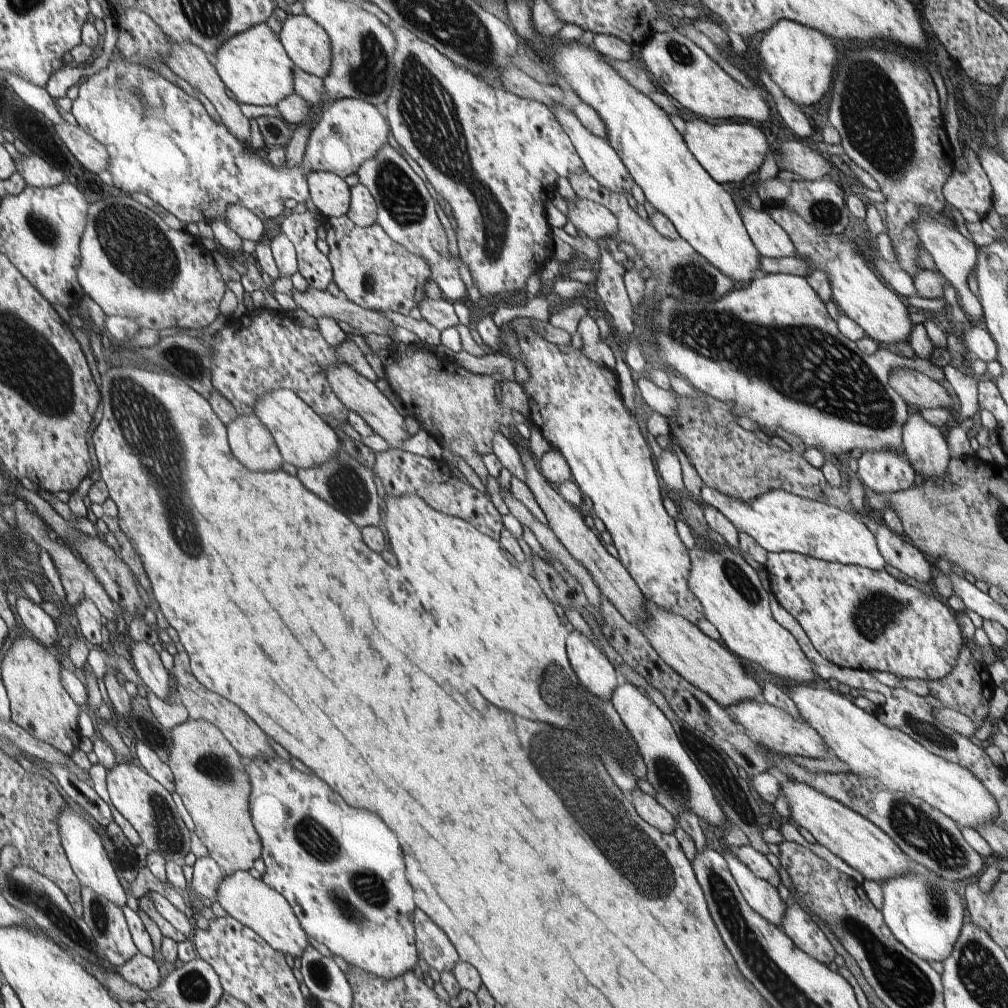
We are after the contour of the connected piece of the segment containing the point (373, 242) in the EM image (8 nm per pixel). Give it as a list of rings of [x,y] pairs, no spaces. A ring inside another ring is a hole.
[[[346,214],[329,217],[323,224],[327,231],[326,240],[330,248],[327,256],[333,268],[333,280],[348,300],[371,311],[394,310],[406,316],[409,316],[412,308],[419,306],[424,298],[424,286],[428,282],[428,276],[432,274],[428,262],[394,241],[377,222],[369,227],[361,227],[354,224]]]

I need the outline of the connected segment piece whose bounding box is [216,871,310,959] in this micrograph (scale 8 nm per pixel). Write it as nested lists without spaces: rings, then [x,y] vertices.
[[[236,871],[232,875],[225,875],[223,881],[217,888],[217,900],[228,915],[241,921],[253,929],[258,936],[261,936],[270,945],[280,952],[292,956],[302,956],[308,950],[308,934],[301,927],[301,921],[289,901],[279,893],[277,889],[270,888],[262,879],[252,877],[249,871]]]

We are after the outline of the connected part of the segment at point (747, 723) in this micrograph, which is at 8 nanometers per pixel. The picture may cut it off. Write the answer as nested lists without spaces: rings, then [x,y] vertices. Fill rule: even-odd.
[[[762,700],[744,701],[728,707],[732,719],[742,727],[749,738],[776,753],[808,759],[827,759],[832,756],[818,731],[802,717],[795,718],[783,709]]]

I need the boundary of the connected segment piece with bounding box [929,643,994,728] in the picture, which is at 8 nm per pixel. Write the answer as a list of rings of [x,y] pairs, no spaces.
[[[964,644],[960,649],[959,657],[952,672],[940,680],[929,681],[931,695],[940,700],[944,707],[961,712],[971,718],[974,724],[979,728],[985,720],[990,719],[988,704],[992,698],[993,682],[990,674],[988,673],[988,664],[979,659],[977,651],[972,644]]]

